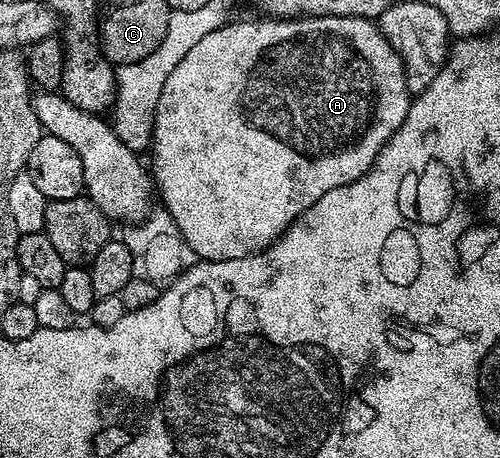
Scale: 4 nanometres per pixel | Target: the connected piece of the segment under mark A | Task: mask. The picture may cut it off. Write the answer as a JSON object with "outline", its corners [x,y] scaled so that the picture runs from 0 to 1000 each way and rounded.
{"outline":[[[602,35],[588,44],[554,44],[548,39],[518,41],[526,44],[486,44],[480,52],[456,48],[448,52],[444,61],[426,66],[426,74],[410,74],[410,83],[402,83],[402,92],[394,92],[394,100],[386,100],[386,109],[378,109],[378,118],[370,118],[370,127],[362,127],[362,135],[354,135],[354,144],[348,148],[346,162],[338,162],[338,170],[330,179],[330,190],[322,197],[322,214],[314,223],[314,240],[310,242],[310,290],[302,295],[302,321],[298,325],[298,341],[310,347],[306,402],[314,413],[316,434],[318,428],[326,434],[324,452],[346,476],[346,485],[354,485],[354,502],[362,502],[370,528],[378,528],[378,537],[386,537],[390,557],[400,570],[464,568],[466,563],[510,559],[516,550],[526,550],[596,476],[596,472],[610,459],[618,459],[618,450],[626,450],[626,441],[634,441],[634,432],[642,432],[642,424],[658,424],[658,415],[674,415],[674,406],[690,406],[698,397],[722,389],[736,376],[746,362],[754,336],[774,314],[776,301],[794,286],[802,275],[802,266],[810,262],[810,249],[818,240],[818,231],[824,223],[824,212],[820,207],[814,210],[814,201],[818,203],[818,186],[814,179],[814,159],[806,153],[806,129],[792,118],[786,109],[786,100],[778,100],[778,92],[762,74],[762,66],[752,46],[714,39],[712,35]]]}

